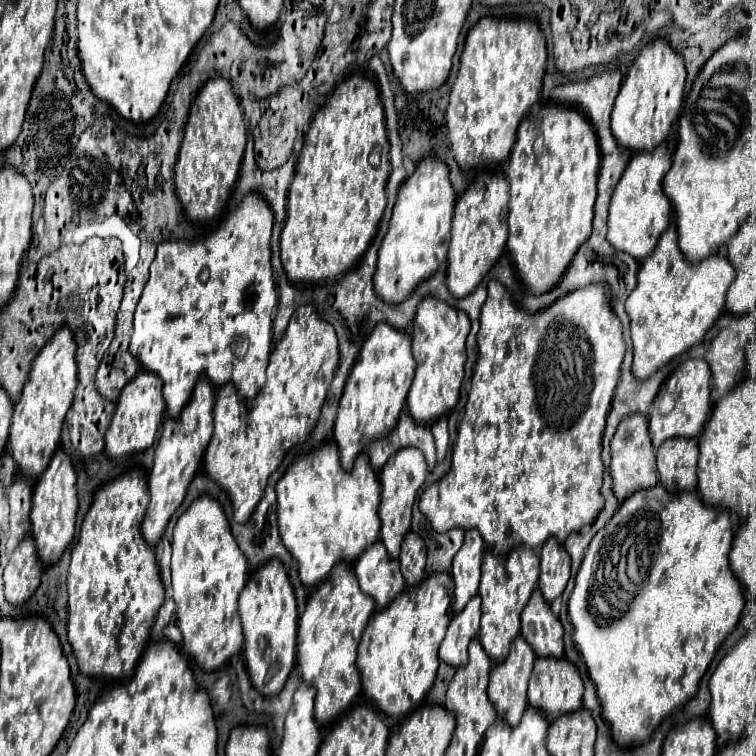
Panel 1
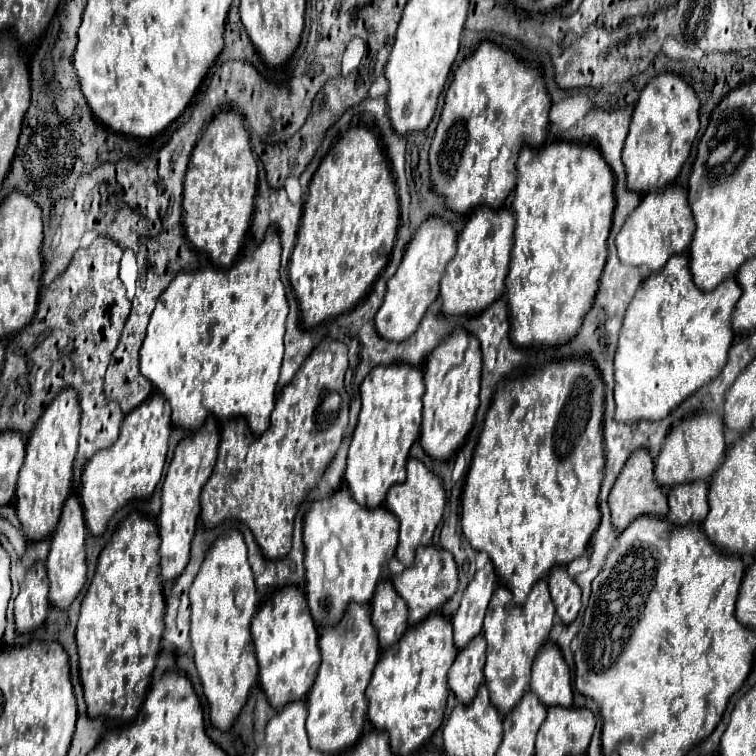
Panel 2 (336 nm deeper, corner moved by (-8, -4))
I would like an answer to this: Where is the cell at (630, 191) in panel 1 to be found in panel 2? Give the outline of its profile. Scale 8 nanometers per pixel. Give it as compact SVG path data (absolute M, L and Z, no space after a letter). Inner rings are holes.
M677 185L665 187L665 191L649 191L643 195L637 211L629 215L625 227L621 227L615 243L621 263L633 267L647 267L649 271L661 271L667 259L675 253L683 253L693 237L695 223L687 203L687 191Z

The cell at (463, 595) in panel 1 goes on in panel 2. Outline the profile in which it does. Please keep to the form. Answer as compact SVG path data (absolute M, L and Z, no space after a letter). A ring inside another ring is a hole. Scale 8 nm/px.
M491 563L475 573L469 585L463 591L461 605L453 615L453 631L455 631L455 645L463 649L475 635L481 633L483 617L489 605L489 599L497 587L497 571Z

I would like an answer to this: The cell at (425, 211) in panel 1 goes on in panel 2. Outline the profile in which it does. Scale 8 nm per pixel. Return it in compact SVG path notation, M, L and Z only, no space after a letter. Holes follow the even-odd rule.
M429 215L427 221L415 231L413 239L409 241L403 259L395 271L395 275L387 283L387 293L381 309L375 315L377 333L389 341L403 341L417 329L419 321L423 319L429 305L439 295L439 281L445 273L447 263L455 257L457 249L457 233L443 217Z

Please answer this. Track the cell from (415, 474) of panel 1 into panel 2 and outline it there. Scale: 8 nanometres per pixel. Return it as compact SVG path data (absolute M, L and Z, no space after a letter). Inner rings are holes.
M409 459L407 461L407 479L403 483L397 483L389 489L387 497L385 497L385 505L387 509L391 509L391 513L399 519L401 529L399 529L399 545L395 551L395 557L405 565L413 565L413 555L415 549L421 545L431 545L431 537L435 527L439 525L443 511L445 511L445 503L447 503L447 493L443 487L443 481L439 475L435 475L425 463L421 463L419 459Z

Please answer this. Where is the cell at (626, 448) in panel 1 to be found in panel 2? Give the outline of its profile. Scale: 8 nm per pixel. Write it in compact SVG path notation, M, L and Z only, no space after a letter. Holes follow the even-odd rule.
M637 449L627 459L625 467L621 469L621 475L617 477L609 493L609 509L611 521L617 527L617 531L623 531L633 519L641 515L655 515L655 517L667 515L667 493L661 491L661 487L657 487L653 479L653 455L647 449Z

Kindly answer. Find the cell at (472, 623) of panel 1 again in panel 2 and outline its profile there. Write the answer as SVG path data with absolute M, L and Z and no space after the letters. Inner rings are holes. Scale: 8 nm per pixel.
M477 635L461 649L455 657L453 667L449 669L449 689L457 695L461 703L471 703L479 685L483 683L483 665L485 665L485 639Z

